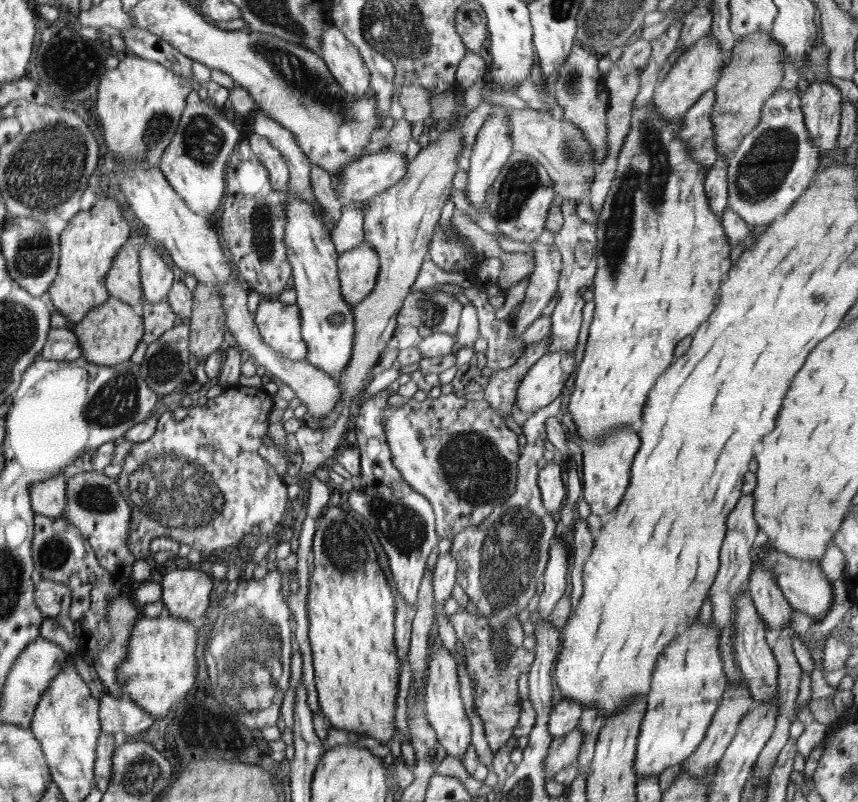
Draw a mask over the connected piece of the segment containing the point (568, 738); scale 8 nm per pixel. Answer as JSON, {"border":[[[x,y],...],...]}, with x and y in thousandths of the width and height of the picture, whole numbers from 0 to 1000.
{"border":[[[676,908],[661,913],[655,919],[646,919],[635,945],[635,970],[664,955],[677,936],[681,914]]]}

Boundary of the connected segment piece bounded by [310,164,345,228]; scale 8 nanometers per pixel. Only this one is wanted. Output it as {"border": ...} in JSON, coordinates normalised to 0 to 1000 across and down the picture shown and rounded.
{"border":[[[364,204],[361,209],[361,228],[369,251],[373,252],[381,268],[388,274],[389,284],[399,267],[399,258],[402,253],[393,246],[388,237],[389,224],[376,209]]]}

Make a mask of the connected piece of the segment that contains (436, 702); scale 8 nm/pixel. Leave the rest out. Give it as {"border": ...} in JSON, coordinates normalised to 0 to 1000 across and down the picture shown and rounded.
{"border":[[[515,800],[506,802],[505,804],[506,808],[501,810],[500,819],[495,888],[521,941],[534,944],[537,948],[549,928],[549,904],[536,869],[531,824],[529,818],[516,807]]]}

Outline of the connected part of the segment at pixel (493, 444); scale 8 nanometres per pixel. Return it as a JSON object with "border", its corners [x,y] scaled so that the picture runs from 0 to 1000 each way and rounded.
{"border":[[[528,489],[506,499],[498,495],[493,501],[476,498],[473,504],[453,512],[448,539],[459,581],[467,589],[469,596],[503,631],[507,662],[513,671],[527,673],[542,658],[564,651],[600,612],[603,576],[607,567],[604,542],[592,534],[589,524],[565,496],[554,501],[534,496]]]}

